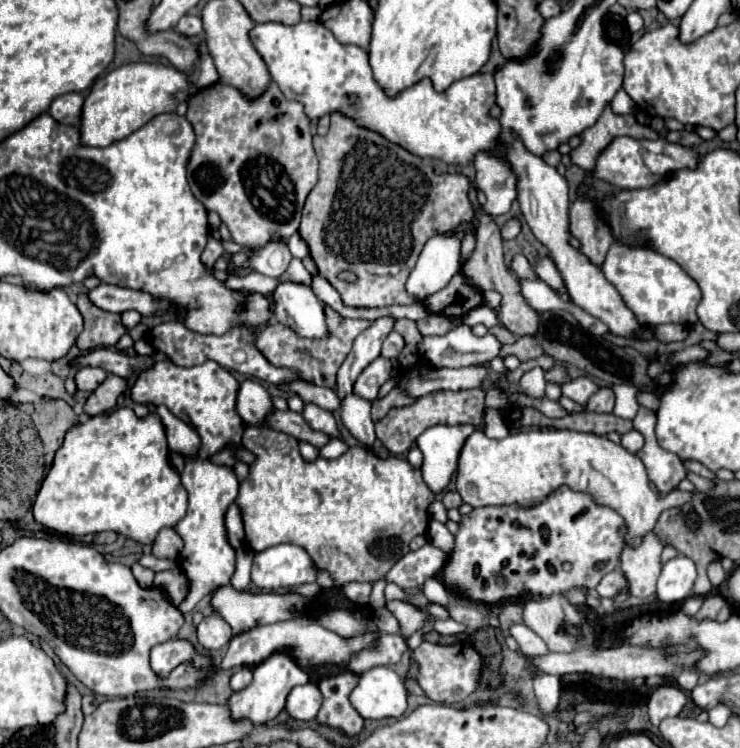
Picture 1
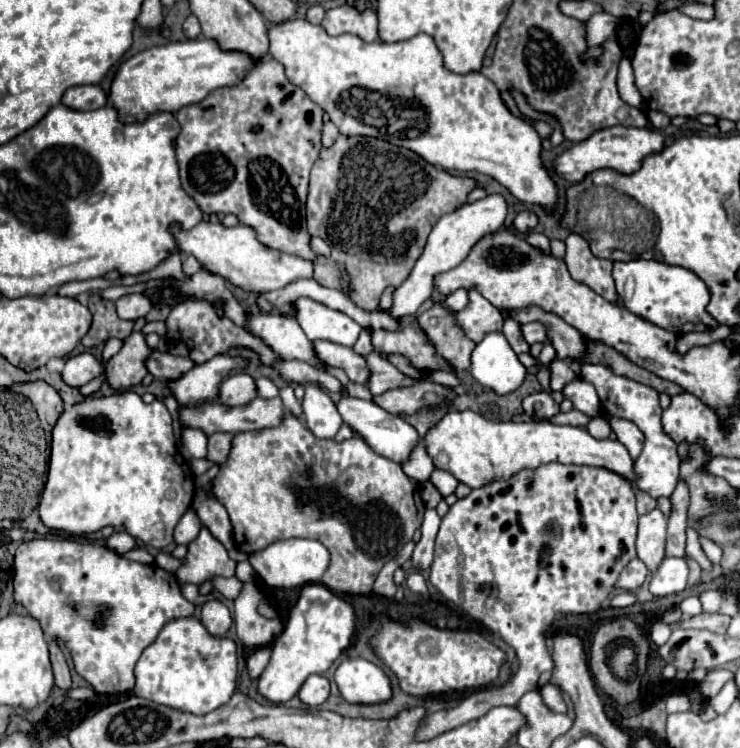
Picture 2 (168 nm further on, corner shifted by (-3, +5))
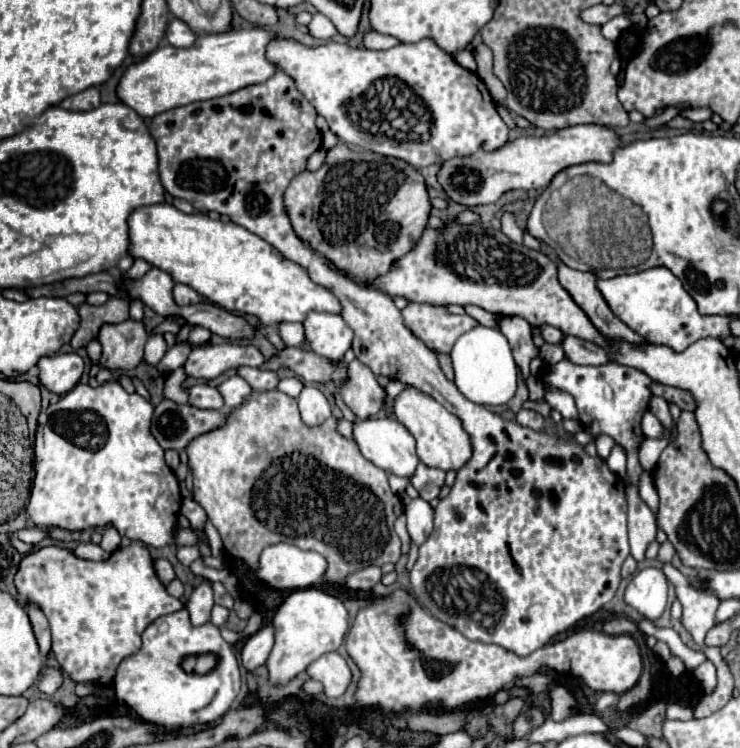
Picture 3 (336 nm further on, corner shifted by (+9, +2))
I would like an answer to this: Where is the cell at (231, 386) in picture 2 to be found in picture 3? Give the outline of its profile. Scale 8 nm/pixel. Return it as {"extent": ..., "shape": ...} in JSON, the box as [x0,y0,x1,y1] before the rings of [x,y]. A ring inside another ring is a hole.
{"extent":[186,384,224,410],"shape":[[[196,384],[196,386],[186,388],[186,392],[188,392],[188,404],[190,406],[206,408],[206,410],[218,410],[224,406],[224,400],[214,386]]]}

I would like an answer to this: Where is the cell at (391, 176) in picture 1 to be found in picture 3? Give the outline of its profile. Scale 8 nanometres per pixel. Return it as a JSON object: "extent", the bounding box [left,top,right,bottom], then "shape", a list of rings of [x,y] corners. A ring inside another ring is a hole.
{"extent":[284,142,432,282],"shape":[[[340,142],[328,150],[320,170],[306,170],[290,182],[288,190],[284,192],[284,208],[298,238],[310,242],[316,252],[336,262],[340,270],[352,270],[352,274],[360,274],[360,282],[364,282],[364,278],[386,274],[396,258],[402,258],[408,250],[412,250],[416,238],[420,238],[428,224],[432,206],[424,178],[412,166],[408,166],[408,162],[384,158],[382,154],[368,150],[352,150]]]}

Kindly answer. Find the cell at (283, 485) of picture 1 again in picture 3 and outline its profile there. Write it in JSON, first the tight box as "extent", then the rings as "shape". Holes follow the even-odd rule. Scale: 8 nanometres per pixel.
{"extent":[186,390,402,584],"shape":[[[266,390],[266,392],[252,392],[240,406],[236,406],[232,412],[226,414],[224,418],[224,424],[220,428],[214,428],[206,434],[200,434],[196,436],[188,446],[186,446],[186,454],[188,454],[188,468],[192,472],[192,478],[194,478],[194,500],[204,508],[208,520],[214,524],[214,528],[218,530],[220,538],[222,538],[222,544],[226,548],[228,554],[232,554],[234,558],[240,558],[248,564],[248,568],[252,572],[258,570],[258,556],[260,552],[266,548],[266,546],[272,546],[272,544],[278,544],[278,542],[284,542],[284,544],[294,544],[302,550],[314,550],[314,552],[320,552],[326,560],[328,560],[328,570],[324,574],[326,582],[338,582],[342,584],[344,578],[364,566],[370,566],[370,564],[376,564],[376,566],[382,566],[386,562],[392,562],[396,564],[400,560],[400,538],[396,536],[394,532],[394,520],[402,514],[402,502],[396,494],[392,494],[390,486],[388,486],[388,474],[374,466],[370,460],[366,460],[362,454],[360,454],[360,448],[354,440],[348,440],[344,438],[340,432],[338,432],[338,418],[330,416],[328,420],[324,420],[320,426],[306,426],[300,418],[300,410],[298,410],[298,402],[290,396],[286,396],[284,392],[280,390]],[[312,458],[318,462],[320,468],[324,470],[330,470],[334,474],[340,474],[340,476],[314,476],[312,472]]]}

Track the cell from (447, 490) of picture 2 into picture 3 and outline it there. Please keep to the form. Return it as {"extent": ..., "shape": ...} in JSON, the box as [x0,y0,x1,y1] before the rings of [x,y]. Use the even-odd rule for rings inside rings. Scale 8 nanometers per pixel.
{"extent":[410,462,444,502],"shape":[[[420,462],[416,468],[416,474],[412,476],[410,482],[420,492],[420,496],[430,502],[440,494],[440,488],[444,486],[444,470],[430,468],[430,466]]]}

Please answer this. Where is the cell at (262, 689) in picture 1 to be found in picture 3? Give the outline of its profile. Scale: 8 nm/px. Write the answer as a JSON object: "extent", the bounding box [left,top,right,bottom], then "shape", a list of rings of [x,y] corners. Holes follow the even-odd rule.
{"extent":[266,587,350,686],"shape":[[[316,587],[292,592],[274,616],[276,642],[266,662],[270,672],[270,682],[276,686],[286,684],[292,678],[296,678],[300,672],[304,672],[308,662],[314,662],[316,658],[320,658],[320,654],[338,650],[342,644],[342,638],[346,636],[348,626],[350,626],[348,610],[344,608],[340,598],[326,594]]]}

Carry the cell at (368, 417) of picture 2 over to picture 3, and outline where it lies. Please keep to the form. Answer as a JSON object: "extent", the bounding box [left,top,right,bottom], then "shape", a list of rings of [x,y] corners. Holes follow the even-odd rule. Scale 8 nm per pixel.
{"extent":[354,418,418,478],"shape":[[[382,418],[382,420],[358,420],[354,422],[354,440],[360,446],[360,452],[372,460],[376,466],[384,468],[390,474],[402,476],[402,478],[412,478],[414,470],[418,466],[418,456],[416,456],[416,440],[400,422]]]}

